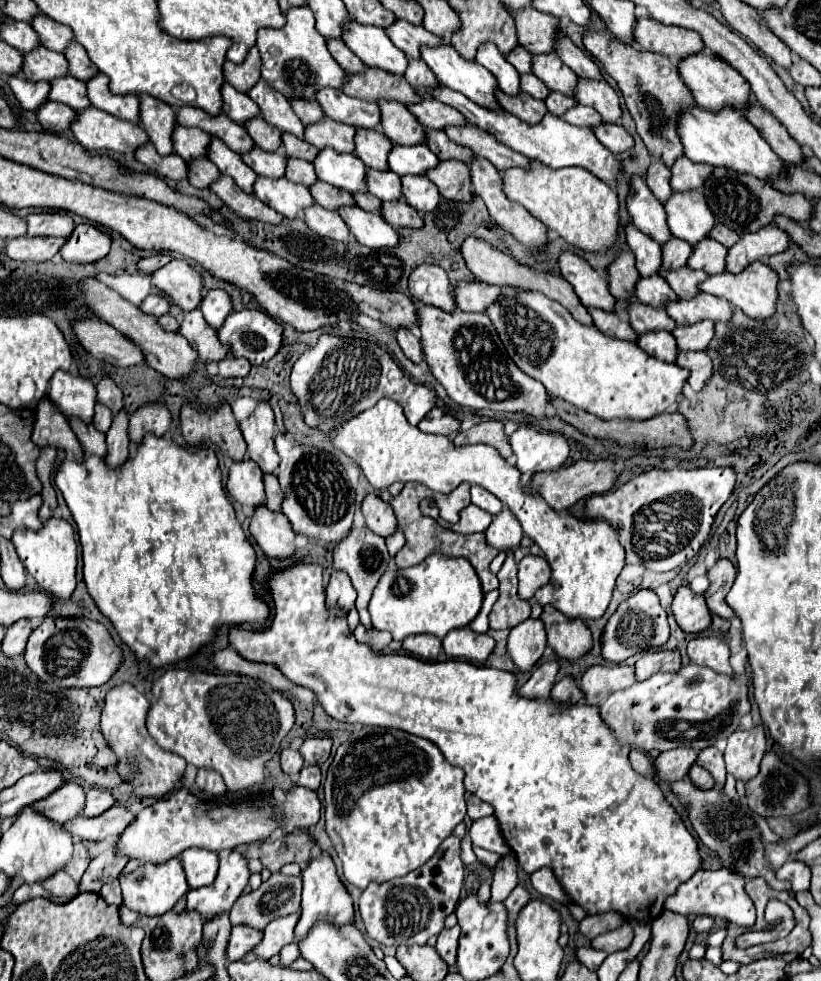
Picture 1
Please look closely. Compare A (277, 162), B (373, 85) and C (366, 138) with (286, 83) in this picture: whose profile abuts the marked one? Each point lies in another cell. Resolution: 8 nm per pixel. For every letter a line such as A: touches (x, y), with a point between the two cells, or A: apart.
A: apart
B: touches (346, 83)
C: apart

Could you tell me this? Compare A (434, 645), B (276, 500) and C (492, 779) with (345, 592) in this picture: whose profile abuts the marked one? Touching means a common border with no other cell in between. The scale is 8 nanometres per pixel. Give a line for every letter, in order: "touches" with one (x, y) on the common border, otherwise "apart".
A: apart
B: apart
C: touches (327, 607)

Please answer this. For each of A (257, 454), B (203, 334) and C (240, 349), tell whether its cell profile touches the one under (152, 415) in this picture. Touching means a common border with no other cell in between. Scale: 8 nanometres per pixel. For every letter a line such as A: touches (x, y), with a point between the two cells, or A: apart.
A: apart
B: apart
C: apart

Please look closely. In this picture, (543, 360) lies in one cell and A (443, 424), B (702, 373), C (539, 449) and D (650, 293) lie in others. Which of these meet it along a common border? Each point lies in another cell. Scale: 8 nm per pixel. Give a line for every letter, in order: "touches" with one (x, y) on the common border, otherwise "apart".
A: apart
B: touches (685, 368)
C: apart
D: apart

